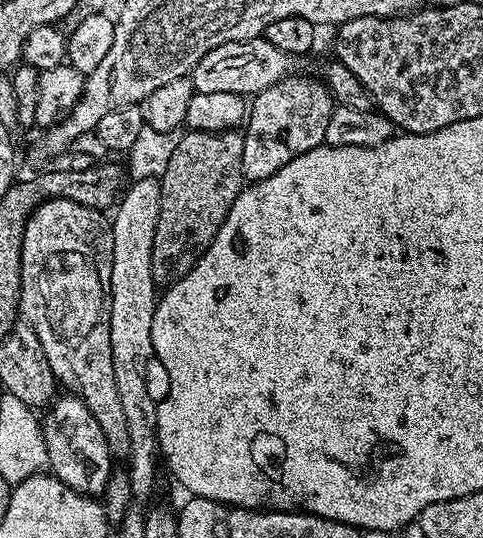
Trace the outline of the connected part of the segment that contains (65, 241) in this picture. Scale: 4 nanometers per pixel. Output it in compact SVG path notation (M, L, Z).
M53 198L34 210L27 219L23 237L22 286L47 286L57 274L49 274L53 268L61 268L61 260L49 260L53 254L113 254L113 230L111 218L101 210L79 205L70 198Z

